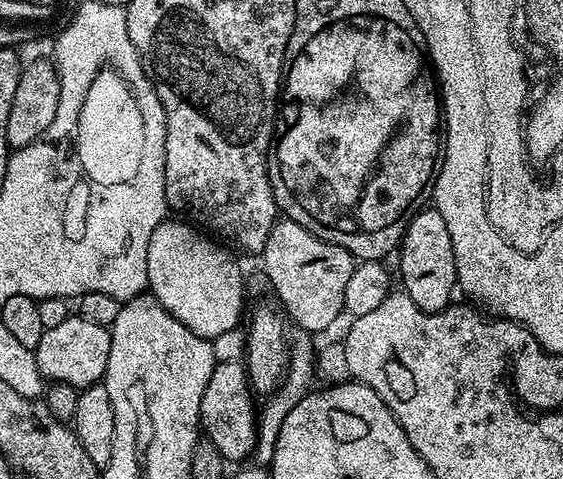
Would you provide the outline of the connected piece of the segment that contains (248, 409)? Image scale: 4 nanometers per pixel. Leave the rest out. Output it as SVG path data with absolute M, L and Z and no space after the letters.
M241 360L218 361L212 371L212 379L208 379L208 387L204 387L204 399L200 399L200 429L205 440L214 444L222 460L227 463L245 462L254 452L254 445L258 441L258 417L254 400L256 397L250 387L245 364Z

